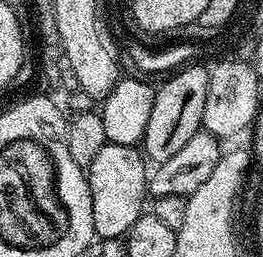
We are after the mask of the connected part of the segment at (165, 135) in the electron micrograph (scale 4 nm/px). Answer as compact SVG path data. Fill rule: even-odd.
M186 65L174 70L162 87L155 90L155 105L151 105L151 118L147 121L147 133L143 140L143 151L154 164L175 157L195 133L202 130L203 105L207 105L207 85L210 68Z

